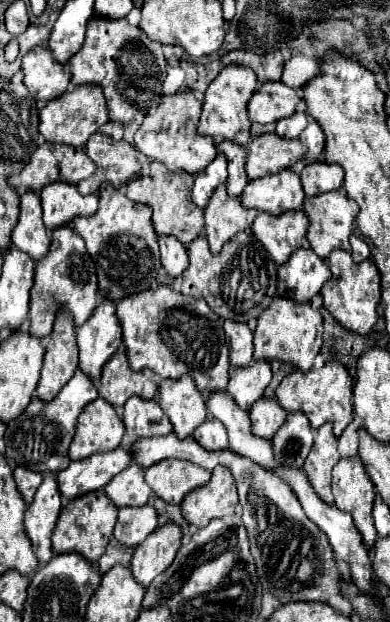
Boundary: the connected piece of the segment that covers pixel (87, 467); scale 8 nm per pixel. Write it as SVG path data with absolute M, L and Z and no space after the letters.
M121 445L111 453L87 457L87 461L73 461L67 469L57 473L59 493L63 501L73 501L85 493L99 491L129 463L131 455L127 453L127 445Z

